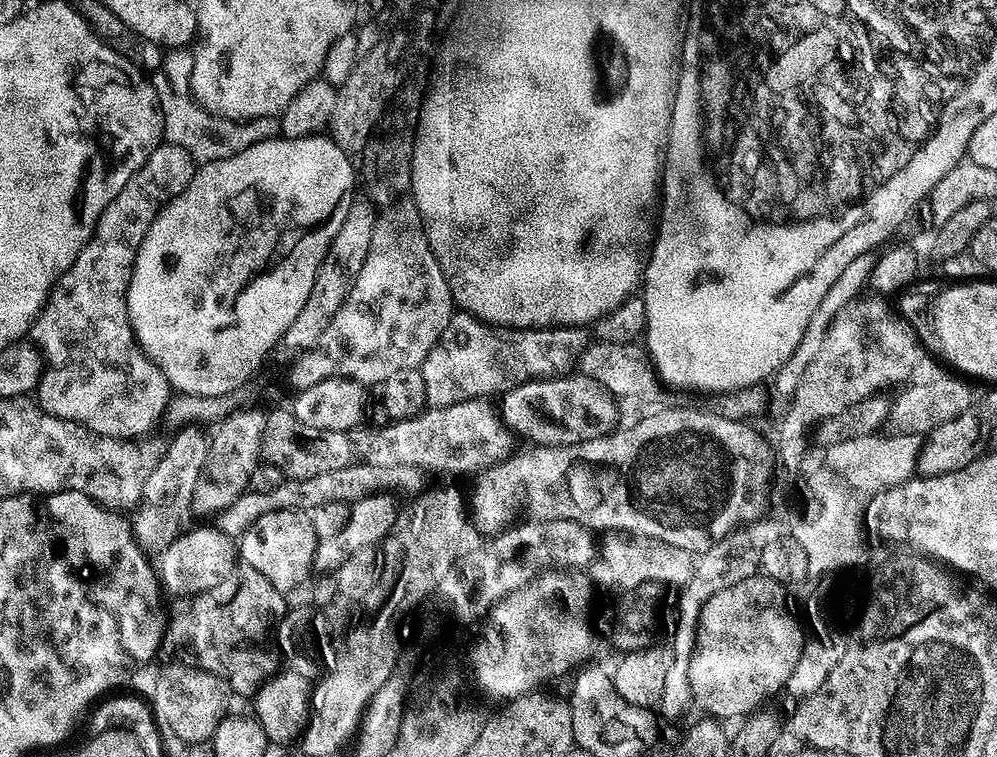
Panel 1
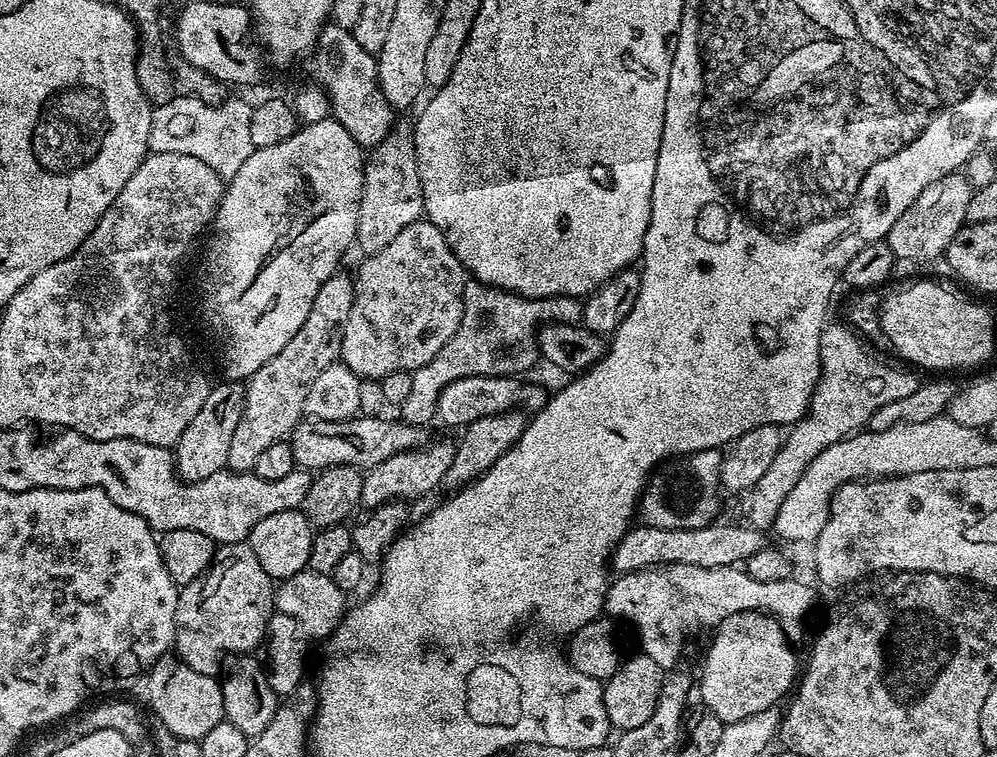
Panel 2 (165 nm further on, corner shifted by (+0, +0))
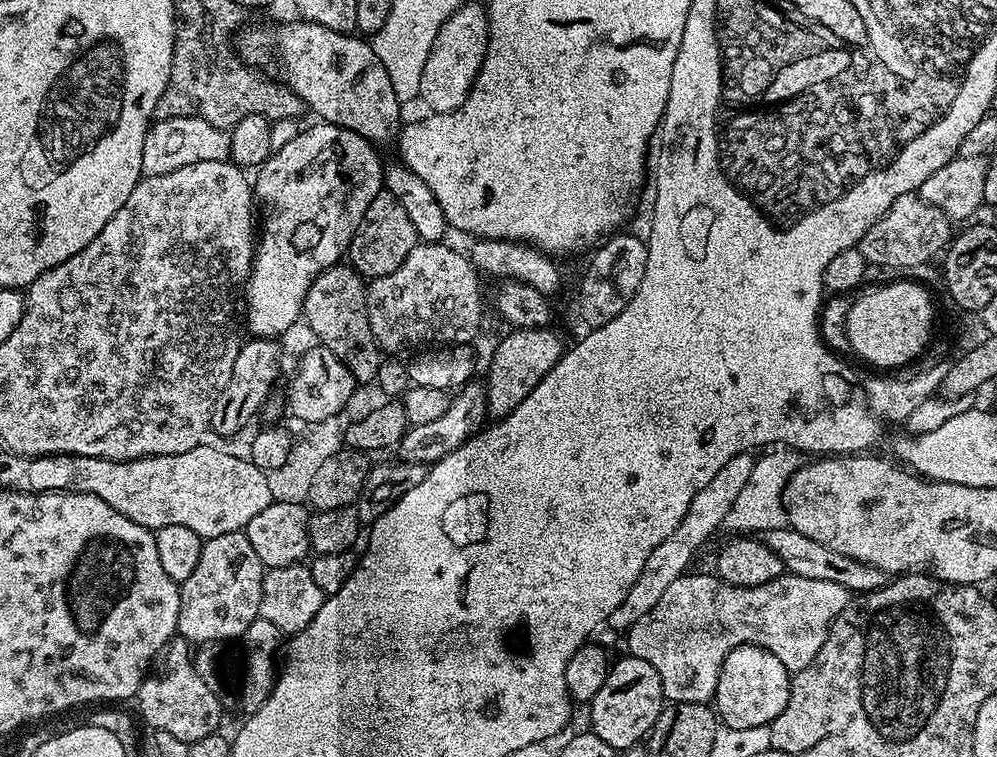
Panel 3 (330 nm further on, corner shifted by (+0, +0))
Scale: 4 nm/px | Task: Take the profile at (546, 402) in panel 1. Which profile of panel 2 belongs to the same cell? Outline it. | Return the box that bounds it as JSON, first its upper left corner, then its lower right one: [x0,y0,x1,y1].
[436,376,549,430]

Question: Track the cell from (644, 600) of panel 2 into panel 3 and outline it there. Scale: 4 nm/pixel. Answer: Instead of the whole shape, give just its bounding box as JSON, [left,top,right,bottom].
[626,574,850,704]

